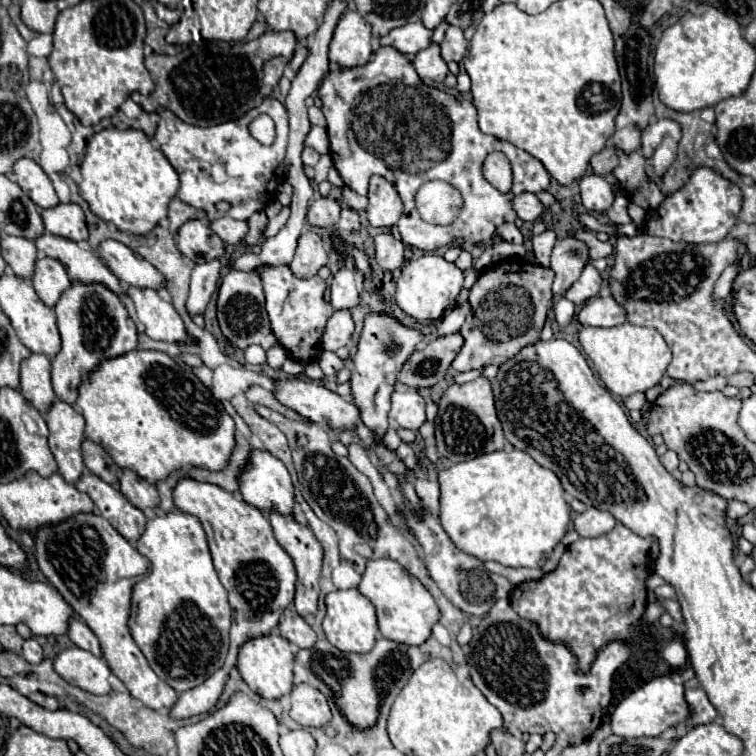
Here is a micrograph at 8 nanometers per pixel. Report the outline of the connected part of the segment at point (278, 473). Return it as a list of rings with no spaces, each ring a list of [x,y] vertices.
[[[252,449],[248,455],[248,461],[244,463],[242,471],[238,473],[238,485],[240,485],[240,495],[246,503],[258,507],[262,513],[268,513],[270,509],[280,511],[280,513],[292,513],[294,509],[294,487],[290,481],[290,473],[286,465],[278,459],[272,457],[266,449]]]

